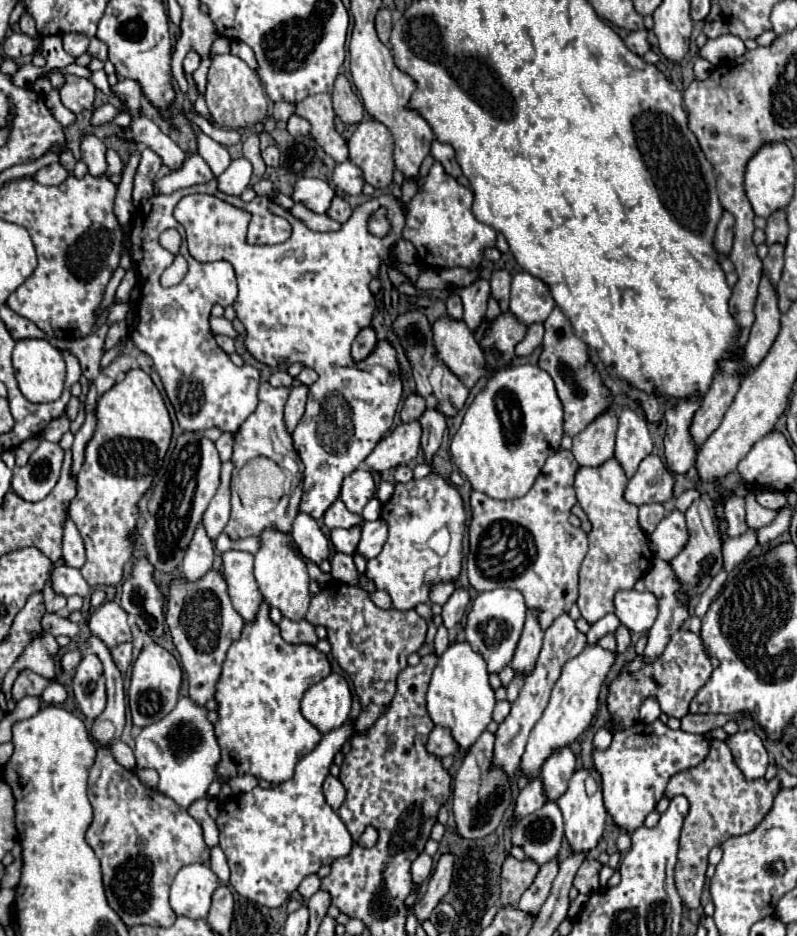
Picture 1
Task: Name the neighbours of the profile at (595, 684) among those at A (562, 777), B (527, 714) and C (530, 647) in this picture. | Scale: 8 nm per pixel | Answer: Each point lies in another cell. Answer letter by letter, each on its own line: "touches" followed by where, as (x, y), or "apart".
A: touches (550, 756)
B: touches (547, 702)
C: apart

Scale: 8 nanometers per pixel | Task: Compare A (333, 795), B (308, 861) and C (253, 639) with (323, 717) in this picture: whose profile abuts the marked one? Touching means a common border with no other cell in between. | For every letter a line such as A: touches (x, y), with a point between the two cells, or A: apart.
A: apart
B: touches (334, 728)
C: touches (302, 699)

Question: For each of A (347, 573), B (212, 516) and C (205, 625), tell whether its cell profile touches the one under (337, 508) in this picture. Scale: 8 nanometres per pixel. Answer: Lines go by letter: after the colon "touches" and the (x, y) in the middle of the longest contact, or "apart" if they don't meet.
A: apart
B: apart
C: apart

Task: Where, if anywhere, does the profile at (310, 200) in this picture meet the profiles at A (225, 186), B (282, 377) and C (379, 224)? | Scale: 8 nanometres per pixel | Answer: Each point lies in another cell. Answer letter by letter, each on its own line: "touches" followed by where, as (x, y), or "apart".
A: apart
B: apart
C: apart

